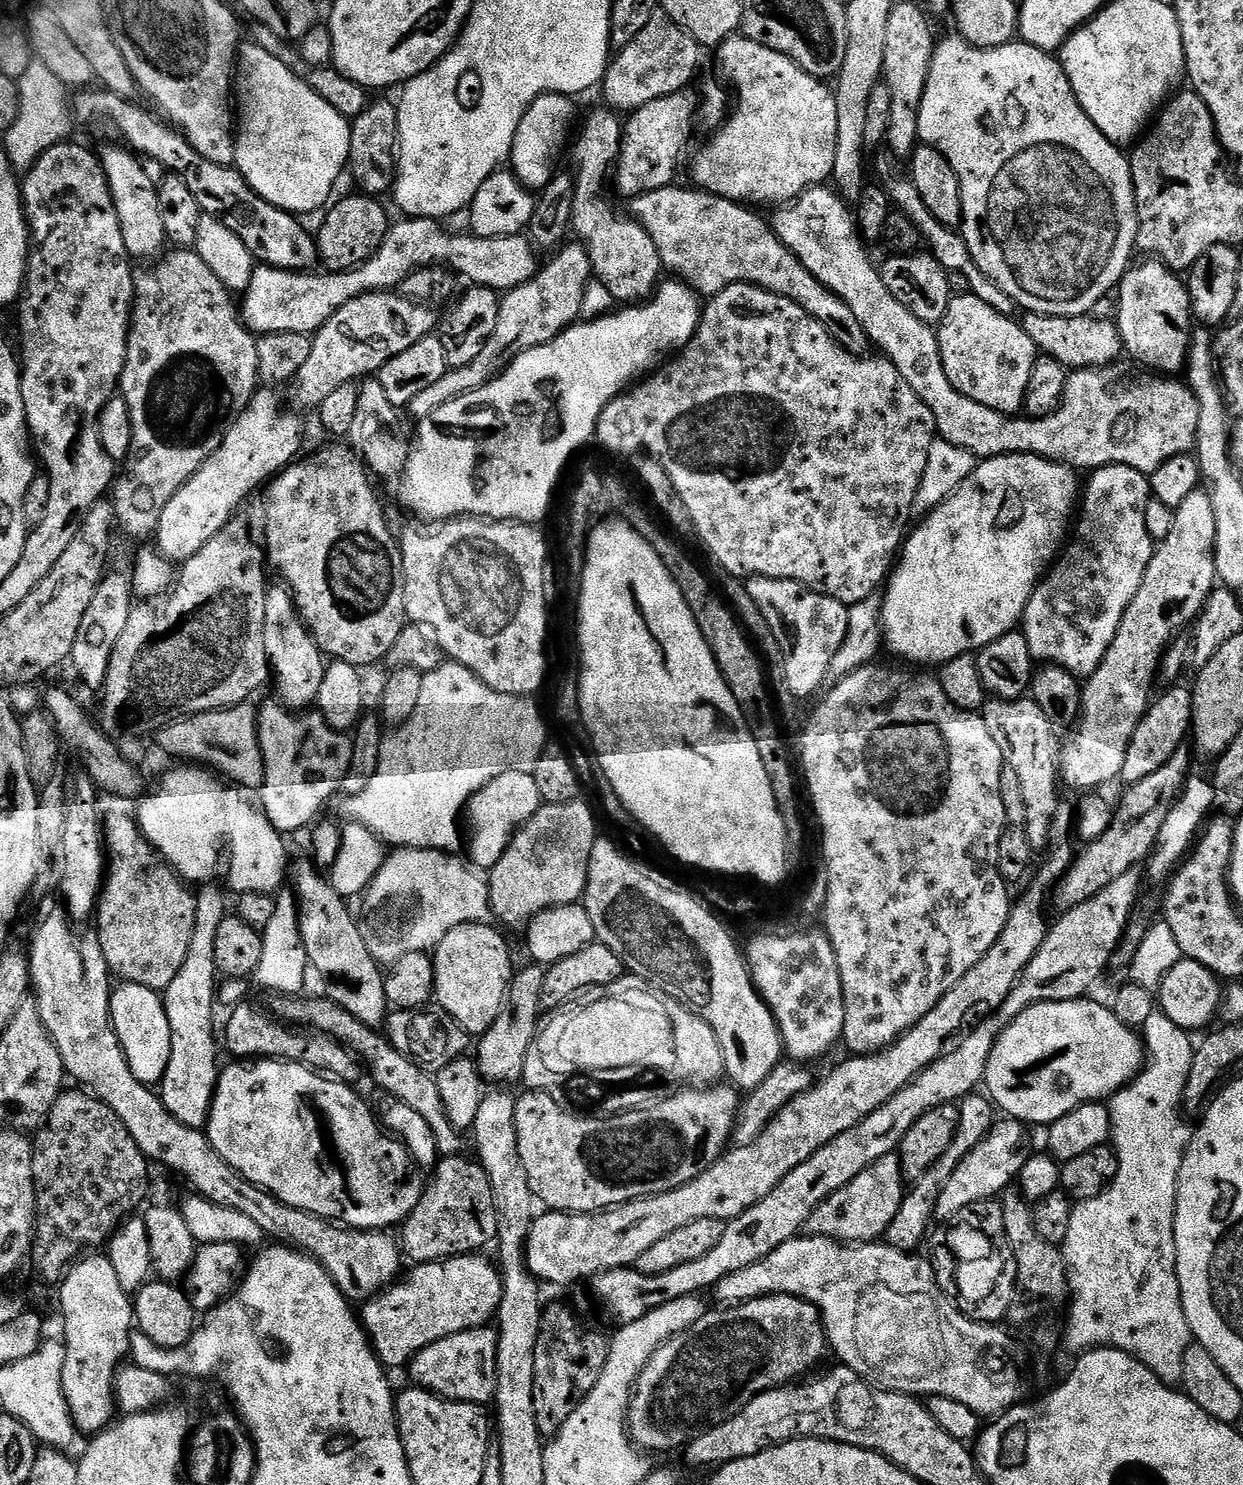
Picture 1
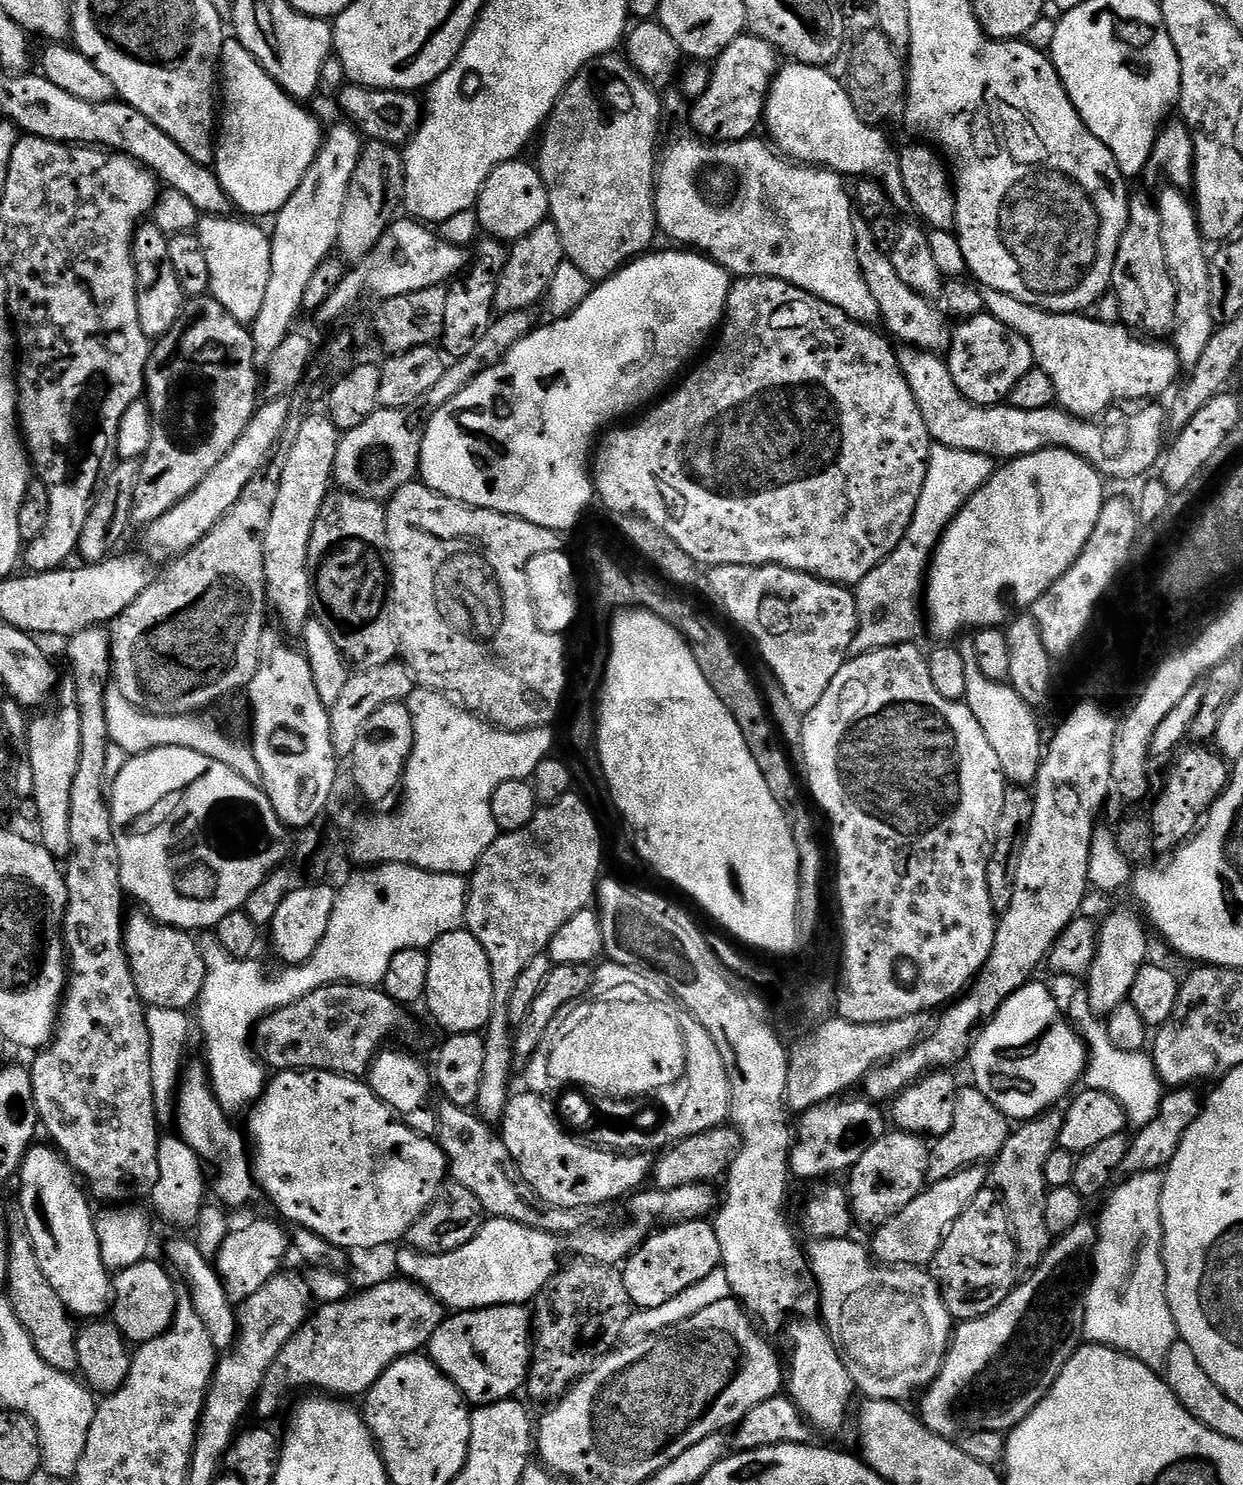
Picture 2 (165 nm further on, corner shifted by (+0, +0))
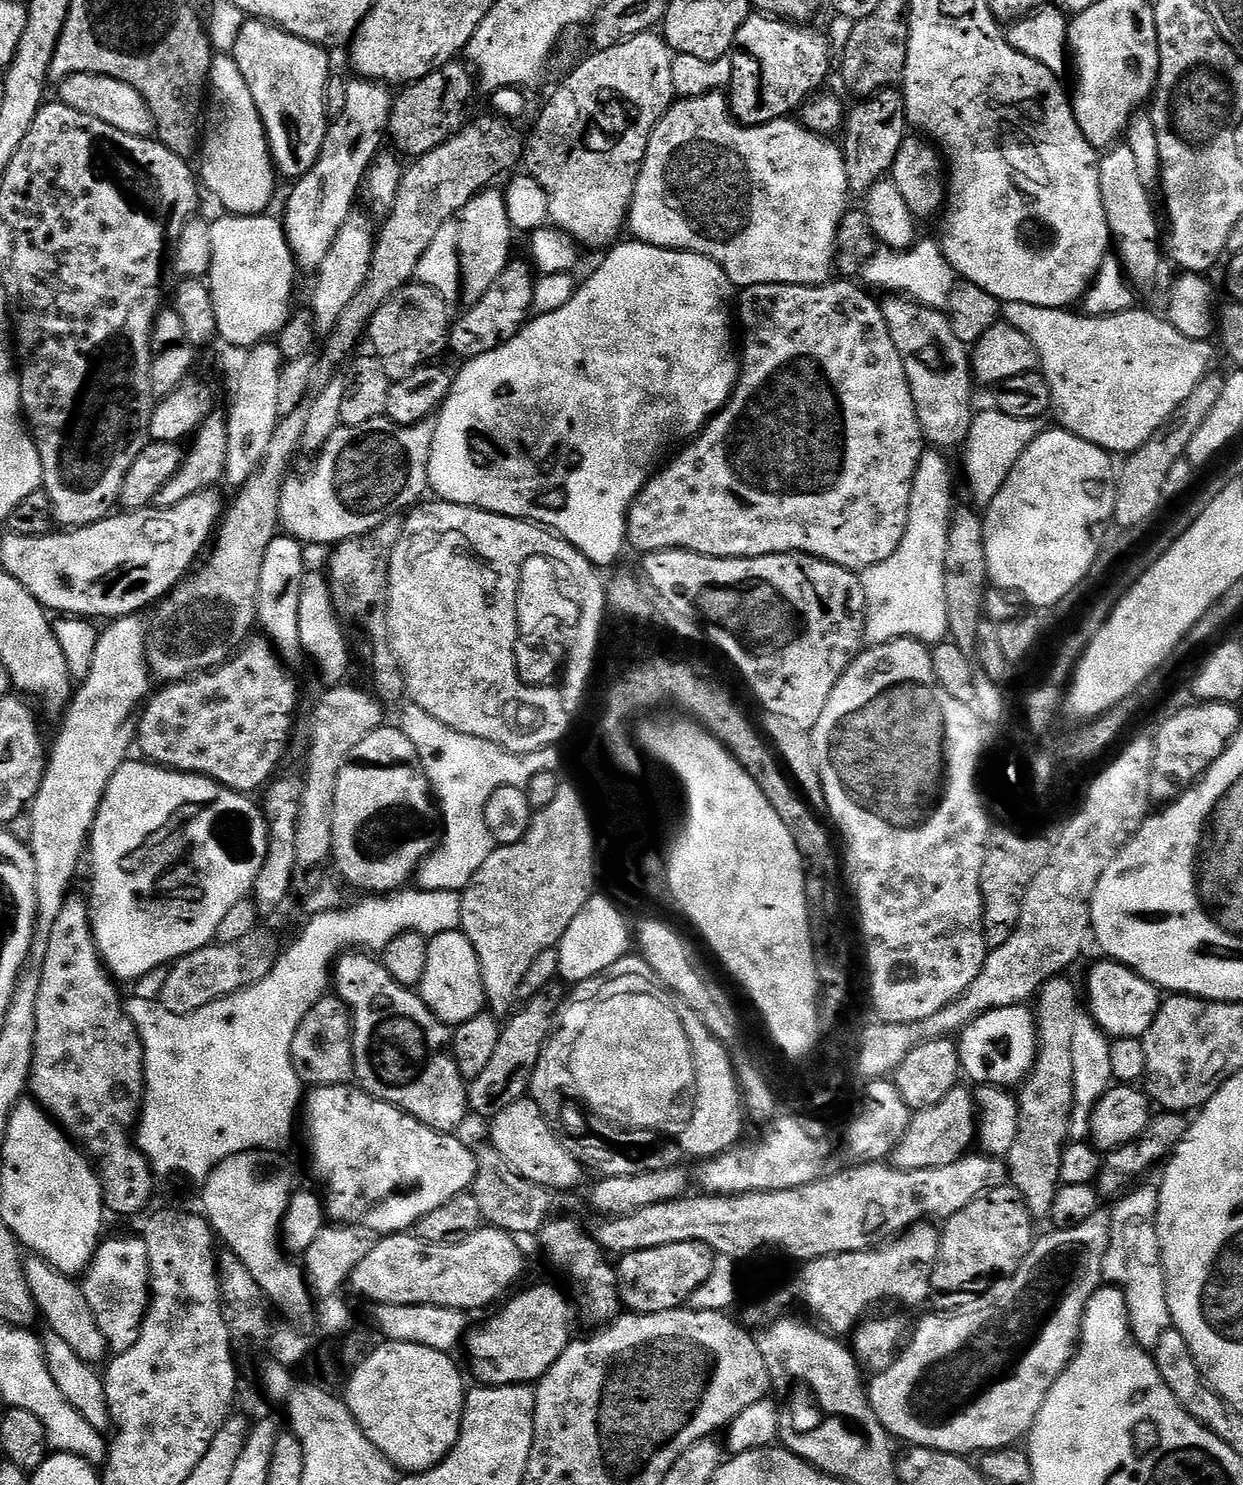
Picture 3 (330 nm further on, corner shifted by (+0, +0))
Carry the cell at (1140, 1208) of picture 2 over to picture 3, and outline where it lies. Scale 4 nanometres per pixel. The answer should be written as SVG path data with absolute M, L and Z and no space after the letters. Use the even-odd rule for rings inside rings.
M1136 1186L1123 1198L1115 1201L1111 1209L1112 1237L1110 1246L1106 1250L1104 1259L1103 1279L1109 1285L1120 1288L1126 1298L1128 1307L1128 1325L1132 1328L1132 1337L1143 1348L1155 1349L1158 1338L1166 1334L1172 1328L1172 1315L1166 1298L1166 1282L1164 1281L1164 1263L1160 1260L1160 1243L1156 1233L1156 1215L1158 1214L1158 1202L1160 1193L1155 1187L1140 1188Z

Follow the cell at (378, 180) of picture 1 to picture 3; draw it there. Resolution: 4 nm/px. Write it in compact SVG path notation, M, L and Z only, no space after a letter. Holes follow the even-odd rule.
M353 211L351 216L342 222L342 230L338 230L338 238L334 238L334 246L330 246L330 254L322 261L322 266L314 273L316 285L312 288L312 305L310 311L316 323L317 333L327 334L334 330L342 310L354 302L354 294L362 290L362 282L366 282L366 274L370 266L372 248L376 245L374 224L360 213Z

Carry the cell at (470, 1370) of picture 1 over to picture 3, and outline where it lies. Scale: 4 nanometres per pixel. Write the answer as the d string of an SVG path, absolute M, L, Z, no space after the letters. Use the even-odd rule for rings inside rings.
M536 1284L519 1292L497 1316L467 1333L468 1360L472 1363L472 1376L477 1385L501 1388L539 1382L573 1339L574 1308L565 1293L564 1297L552 1284Z

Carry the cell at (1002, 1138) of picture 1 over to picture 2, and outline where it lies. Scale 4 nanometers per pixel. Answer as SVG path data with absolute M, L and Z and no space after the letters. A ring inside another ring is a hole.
M984 1166L974 1168L965 1168L964 1171L954 1174L945 1180L937 1180L929 1183L924 1191L918 1193L914 1198L914 1202L910 1202L910 1206L906 1206L894 1218L890 1218L880 1227L875 1229L876 1237L870 1243L870 1251L877 1261L883 1262L888 1266L928 1266L935 1261L938 1250L944 1245L944 1237L948 1235L948 1231L954 1226L954 1222L958 1222L958 1218L965 1210L974 1202L974 1198L978 1198L978 1194L985 1191L987 1182L990 1180L990 1172Z

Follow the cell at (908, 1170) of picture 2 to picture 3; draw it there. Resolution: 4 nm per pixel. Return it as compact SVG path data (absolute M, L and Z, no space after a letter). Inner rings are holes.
M958 1086L938 1102L938 1106L930 1106L926 1110L915 1113L908 1127L908 1133L898 1142L898 1146L890 1157L894 1168L902 1170L930 1170L938 1166L950 1166L958 1162L960 1157L969 1151L968 1148L978 1136L978 1113L976 1098L964 1086Z

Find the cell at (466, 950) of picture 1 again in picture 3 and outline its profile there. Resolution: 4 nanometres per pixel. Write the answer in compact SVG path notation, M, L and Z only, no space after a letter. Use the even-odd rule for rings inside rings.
M442 932L429 939L426 974L422 974L418 994L423 998L426 1007L441 1022L449 1026L470 1022L470 1018L485 1011L482 970L478 954L470 938L466 938L463 932Z

